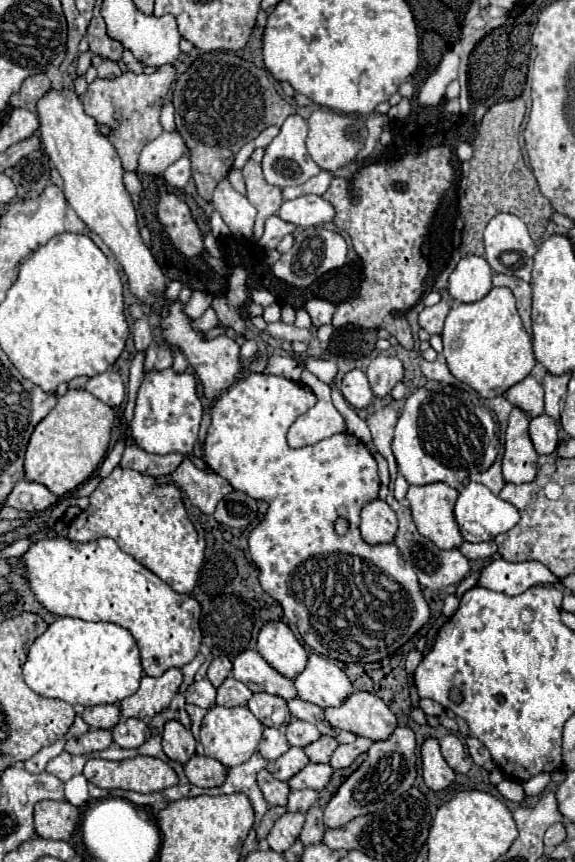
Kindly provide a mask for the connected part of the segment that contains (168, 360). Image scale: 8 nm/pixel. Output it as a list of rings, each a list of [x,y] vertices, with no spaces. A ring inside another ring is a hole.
[[[158,344],[158,346],[150,346],[146,350],[146,362],[144,362],[144,370],[152,370],[152,368],[170,368],[172,366],[172,348],[168,344]]]

